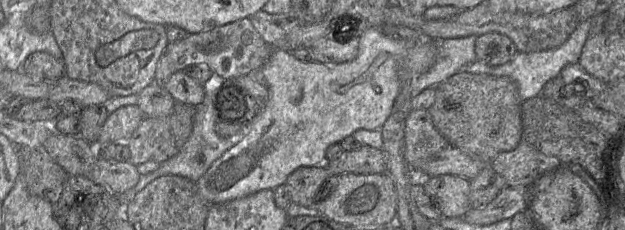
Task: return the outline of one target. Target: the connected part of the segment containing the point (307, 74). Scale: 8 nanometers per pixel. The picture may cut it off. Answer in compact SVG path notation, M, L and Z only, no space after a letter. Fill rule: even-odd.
M371 26L366 28L360 35L358 55L355 59L342 63L320 63L305 62L297 59L290 51L285 49L276 49L262 66L261 71L267 79L269 89L269 99L263 112L249 126L247 135L235 146L227 150L220 158L215 160L207 169L204 175L196 182L200 195L209 204L220 204L235 199L243 198L259 192L261 190L274 190L276 187L286 183L288 176L300 167L317 166L325 162L326 150L335 143L340 143L347 136L353 135L357 130L380 130L391 114L394 102L399 94L403 83L410 83L422 73L428 71L434 64L437 55L437 44L431 39L418 37L413 42L402 40L393 35L388 35L386 29Z

